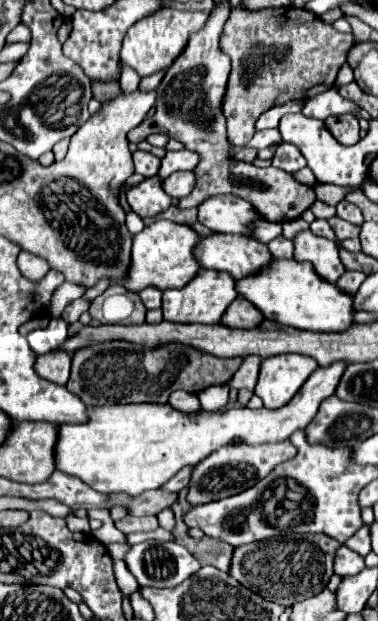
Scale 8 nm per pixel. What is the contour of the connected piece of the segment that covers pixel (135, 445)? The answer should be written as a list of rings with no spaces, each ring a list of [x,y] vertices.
[[[334,362],[326,368],[318,368],[310,380],[306,380],[306,388],[290,400],[286,408],[280,410],[250,410],[248,407],[232,408],[226,412],[198,412],[198,414],[182,414],[174,410],[170,404],[114,404],[114,406],[96,406],[88,408],[88,420],[82,424],[58,424],[58,440],[54,448],[56,470],[80,478],[84,484],[94,488],[100,494],[130,494],[138,496],[146,490],[162,488],[178,470],[188,464],[198,464],[210,452],[220,446],[230,446],[234,438],[244,440],[244,444],[262,444],[262,442],[280,442],[288,440],[292,432],[298,428],[306,428],[310,420],[316,416],[322,400],[330,398],[336,392],[336,386],[346,370],[346,362]]]

